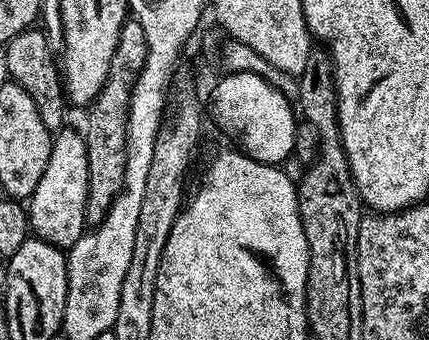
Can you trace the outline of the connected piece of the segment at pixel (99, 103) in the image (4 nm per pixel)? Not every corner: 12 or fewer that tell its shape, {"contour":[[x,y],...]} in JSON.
{"contour":[[126,19],[103,91],[83,128],[96,227],[125,188],[129,104],[147,59],[140,20]]}

